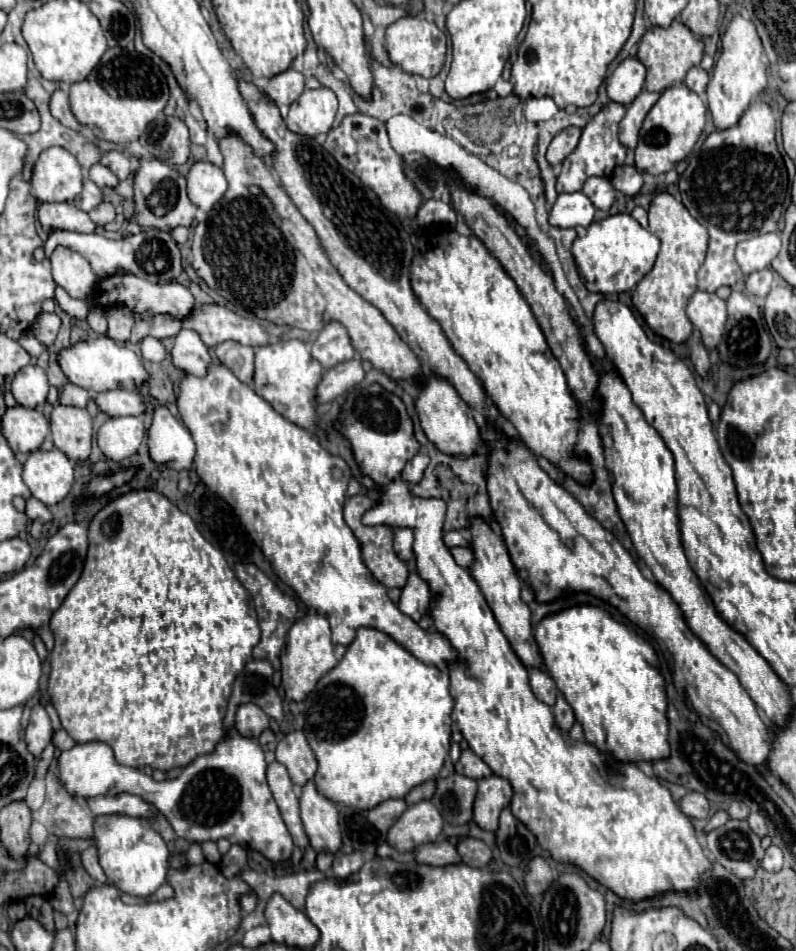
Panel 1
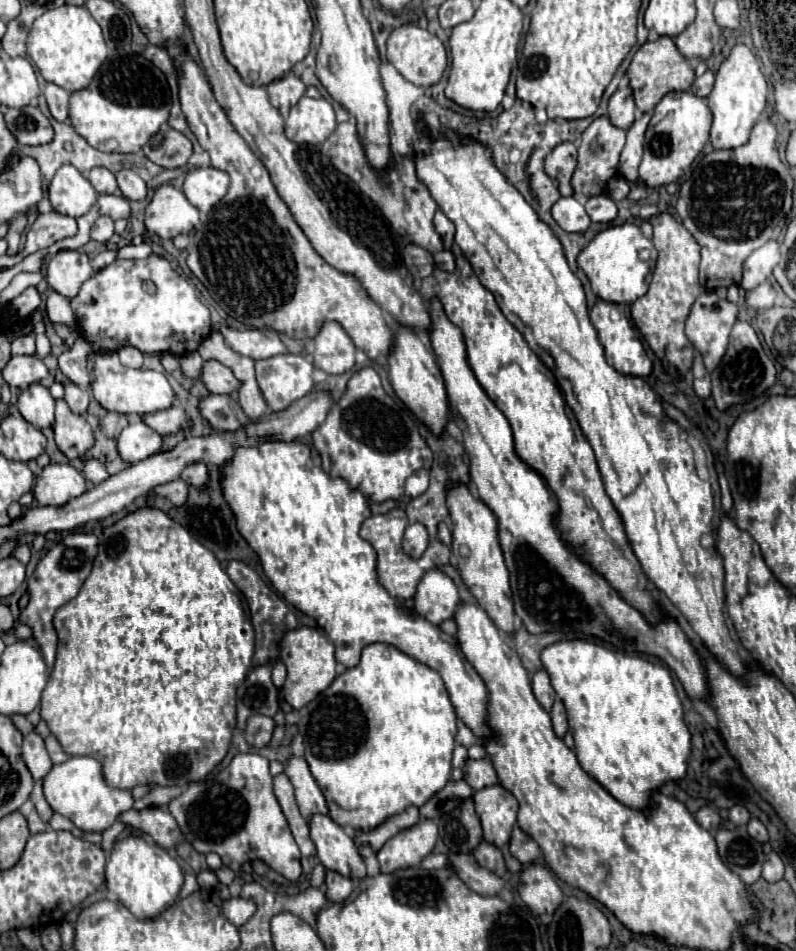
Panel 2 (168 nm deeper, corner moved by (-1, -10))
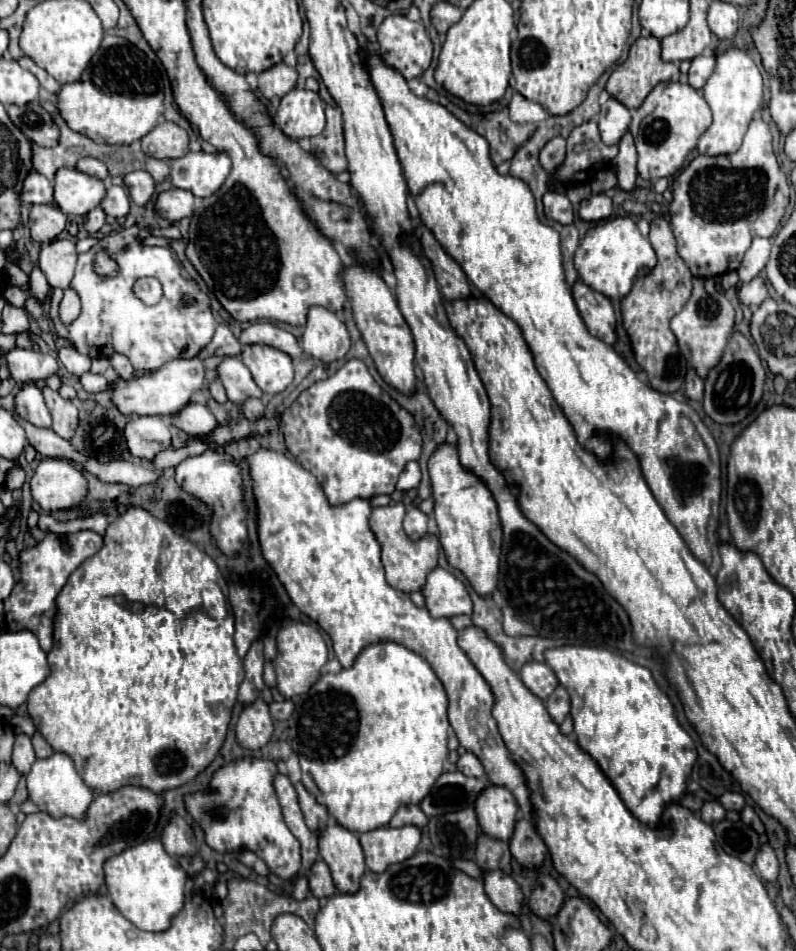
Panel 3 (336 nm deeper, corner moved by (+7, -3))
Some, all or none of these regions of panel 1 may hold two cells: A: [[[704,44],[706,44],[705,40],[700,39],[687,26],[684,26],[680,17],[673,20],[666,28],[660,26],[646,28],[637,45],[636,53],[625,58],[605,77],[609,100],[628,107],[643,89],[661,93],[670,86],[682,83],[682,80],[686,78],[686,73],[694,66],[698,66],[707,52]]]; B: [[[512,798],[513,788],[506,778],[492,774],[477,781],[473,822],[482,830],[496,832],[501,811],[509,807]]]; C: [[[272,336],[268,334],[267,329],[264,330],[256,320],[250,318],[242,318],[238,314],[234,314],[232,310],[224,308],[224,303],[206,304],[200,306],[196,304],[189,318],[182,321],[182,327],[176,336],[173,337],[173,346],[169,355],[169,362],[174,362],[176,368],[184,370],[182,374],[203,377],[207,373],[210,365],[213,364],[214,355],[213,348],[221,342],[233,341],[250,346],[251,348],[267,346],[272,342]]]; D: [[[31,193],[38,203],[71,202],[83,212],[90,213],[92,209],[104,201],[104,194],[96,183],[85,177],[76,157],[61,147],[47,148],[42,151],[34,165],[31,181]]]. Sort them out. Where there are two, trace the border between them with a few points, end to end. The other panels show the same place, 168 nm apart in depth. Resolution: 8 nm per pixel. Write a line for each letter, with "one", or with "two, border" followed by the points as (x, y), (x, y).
A: two, border (633, 56), (645, 67), (644, 88)
B: one
C: two, border (182, 327), (193, 329), (212, 349)
D: two, border (85, 177), (82, 180), (82, 188), (73, 202)

